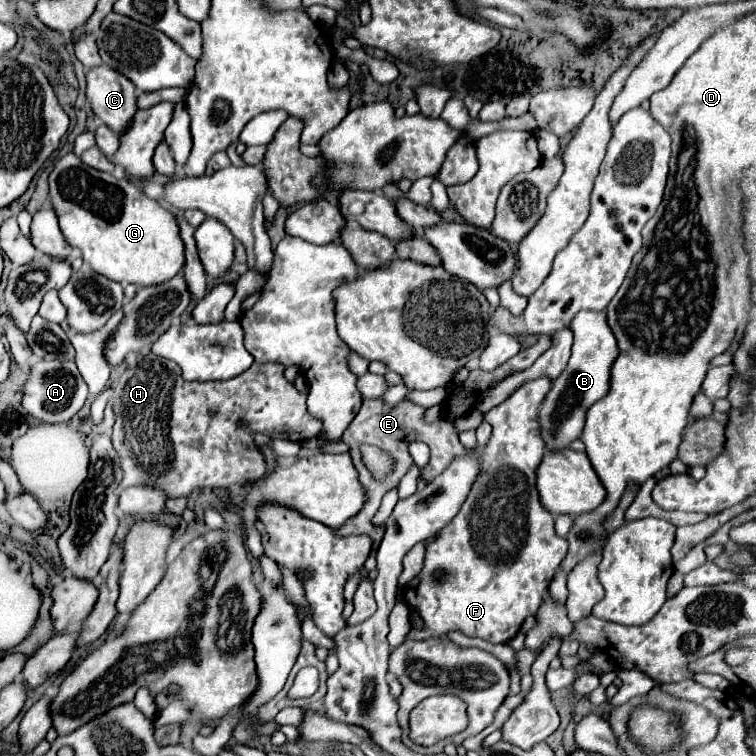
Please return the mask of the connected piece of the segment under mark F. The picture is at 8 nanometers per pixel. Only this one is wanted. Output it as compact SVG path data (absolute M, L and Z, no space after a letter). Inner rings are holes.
M537 378L537 380L525 382L525 384L523 384L521 388L517 388L517 390L515 390L515 392L513 392L513 394L511 394L503 404L499 404L499 406L491 408L489 412L485 412L485 420L493 426L491 440L489 440L489 444L487 444L485 450L483 450L485 472L479 474L479 478L477 478L477 482L473 484L473 488L471 488L471 492L469 492L465 504L463 504L463 508L459 510L459 514L457 514L457 516L447 524L447 528L443 528L443 530L439 532L439 536L437 536L433 542L427 544L425 560L423 560L423 568L421 568L421 572L417 574L415 580L411 580L411 582L403 588L403 596L405 596L405 602L407 602L409 610L415 612L415 614L423 620L423 628L415 628L415 626L411 628L411 632L407 634L409 640L441 638L441 636L445 636L445 634L457 630L457 632L463 632L463 634L469 636L469 638L477 636L477 638L489 640L489 642L493 642L493 644L509 642L509 640L519 632L523 620L525 620L527 616L537 614L537 610L541 608L543 598L549 594L549 584L551 584L551 580L553 580L553 576L555 576L555 572L557 572L561 560L563 560L565 554L567 554L567 540L561 538L561 536L557 536L557 532L555 532L555 528L553 528L553 516L551 516L551 514L541 506L541 502L539 502L539 494L537 494L537 488L535 488L535 470L537 470L537 466L539 466L539 462L541 462L541 458L543 458L543 454L545 454L545 444L543 444L541 432L539 432L539 418L537 418L537 416L539 416L539 404L543 404L543 400L545 400L545 396L547 396L549 390L551 390L551 382L549 382L549 378ZM473 534L479 534L479 550L475 548ZM435 570L445 570L445 572L447 572L447 578L441 580L441 582L437 582L437 580L433 578L433 572L435 572Z

